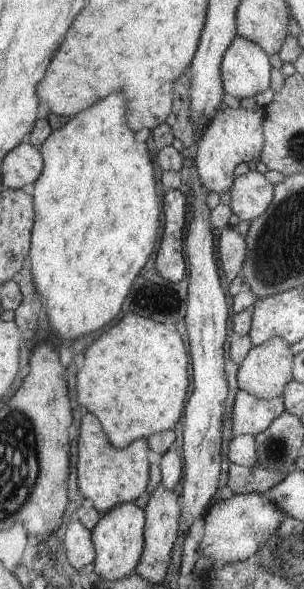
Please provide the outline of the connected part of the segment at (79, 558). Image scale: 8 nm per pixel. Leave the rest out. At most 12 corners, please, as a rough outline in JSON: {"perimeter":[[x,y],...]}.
{"perimeter":[[68,523],[64,547],[74,569],[93,563],[91,531]]}

